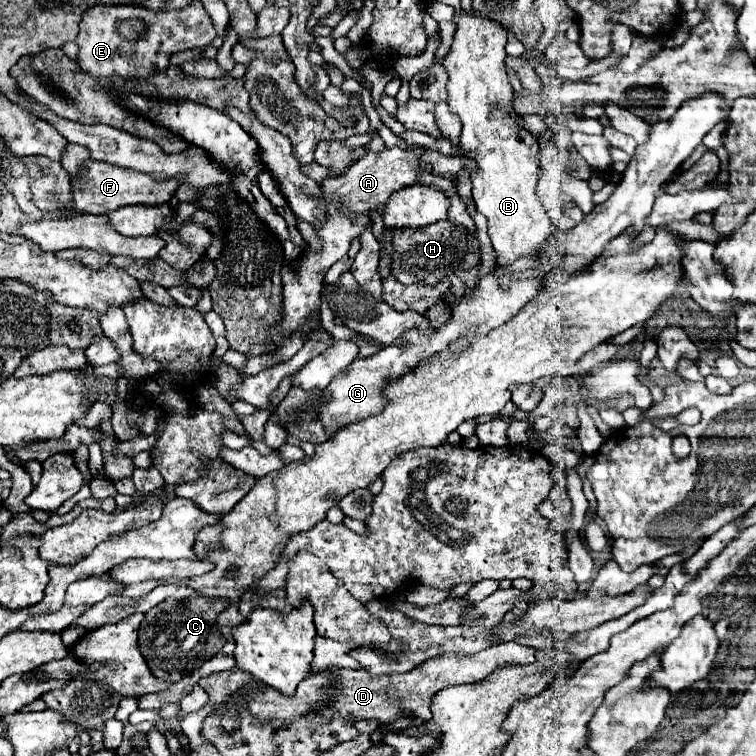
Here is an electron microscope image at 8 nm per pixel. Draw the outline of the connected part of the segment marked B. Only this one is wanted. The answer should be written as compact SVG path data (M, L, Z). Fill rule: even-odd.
M474 9L456 11L452 17L456 31L452 37L452 47L444 57L442 65L448 73L448 95L450 109L462 119L460 147L466 155L474 151L470 159L476 161L478 171L472 173L472 199L478 213L482 213L488 223L488 235L494 251L498 253L496 267L504 271L500 275L500 287L508 289L514 279L544 277L556 267L554 259L546 251L548 237L556 231L550 223L544 207L538 201L538 141L534 135L526 137L528 131L520 129L516 115L504 115L492 119L490 111L500 109L512 113L512 87L506 75L506 35L508 29L488 17L482 17ZM528 257L538 261L538 267L526 271L508 271L516 259Z

